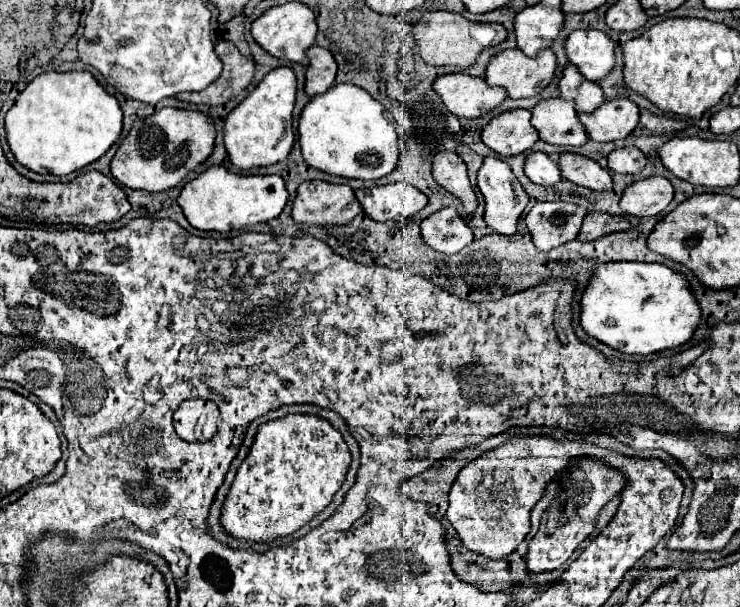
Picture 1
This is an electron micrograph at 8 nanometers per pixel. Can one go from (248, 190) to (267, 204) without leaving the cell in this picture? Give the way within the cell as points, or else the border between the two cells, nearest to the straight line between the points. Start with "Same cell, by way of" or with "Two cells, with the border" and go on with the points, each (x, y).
Same cell, by way of (252, 205)

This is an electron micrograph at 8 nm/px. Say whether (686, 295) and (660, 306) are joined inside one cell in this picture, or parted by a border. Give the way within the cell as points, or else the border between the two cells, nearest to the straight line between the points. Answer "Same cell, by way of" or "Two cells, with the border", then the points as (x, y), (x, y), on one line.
Same cell, by way of (674, 302)

